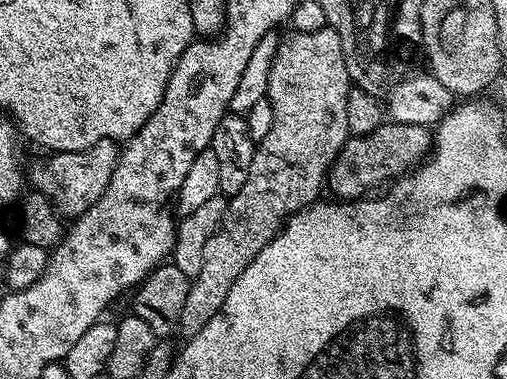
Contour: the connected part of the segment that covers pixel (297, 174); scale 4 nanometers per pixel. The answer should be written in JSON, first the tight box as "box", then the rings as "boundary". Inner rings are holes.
{"box":[179,26,351,338],"boundary":[[[320,26],[310,32],[293,32],[277,45],[277,53],[271,62],[271,78],[269,79],[269,105],[273,108],[271,130],[267,130],[267,138],[256,141],[257,149],[251,158],[253,172],[247,173],[247,182],[239,194],[235,194],[225,206],[221,225],[211,234],[207,247],[203,250],[203,266],[197,276],[192,277],[187,306],[183,306],[183,314],[179,318],[179,332],[188,338],[199,334],[211,318],[221,311],[223,302],[227,302],[227,294],[231,294],[231,286],[235,286],[235,278],[251,266],[265,246],[275,239],[277,233],[285,227],[285,221],[299,210],[318,203],[322,199],[321,188],[326,187],[329,170],[332,168],[339,150],[345,145],[351,133],[347,126],[347,98],[351,87],[351,77],[347,74],[345,51],[341,45],[339,34],[333,28]],[[257,196],[261,200],[269,200],[269,204],[257,204]],[[249,220],[265,220],[269,224],[269,232],[257,232],[257,228],[249,228]]]}

